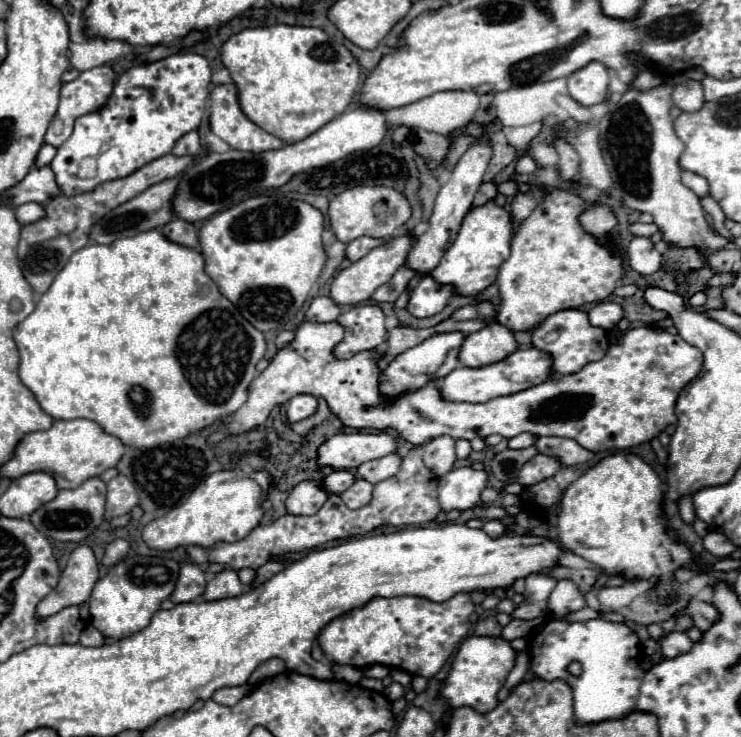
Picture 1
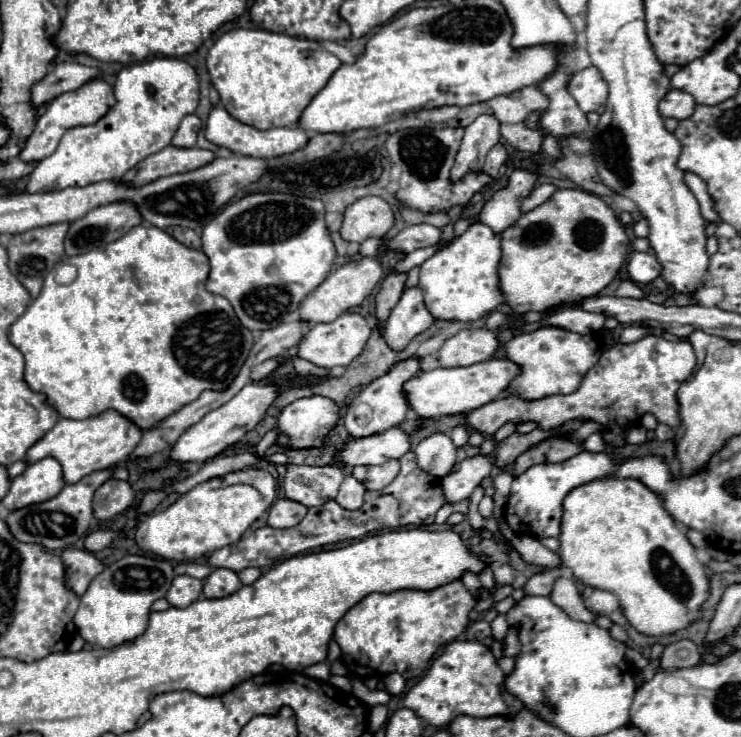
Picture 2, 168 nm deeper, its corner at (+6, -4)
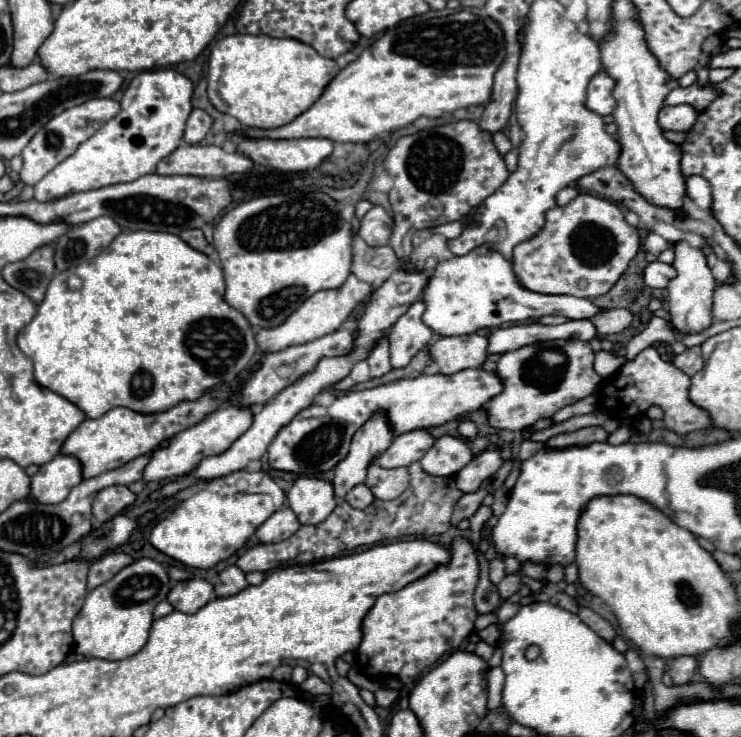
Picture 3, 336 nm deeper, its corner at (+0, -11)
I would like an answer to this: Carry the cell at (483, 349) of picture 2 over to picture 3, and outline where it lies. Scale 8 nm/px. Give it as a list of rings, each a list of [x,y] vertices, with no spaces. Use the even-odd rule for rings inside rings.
[[[477,333],[439,337],[427,349],[431,359],[439,365],[439,371],[451,375],[463,369],[481,367],[487,357],[487,339]]]

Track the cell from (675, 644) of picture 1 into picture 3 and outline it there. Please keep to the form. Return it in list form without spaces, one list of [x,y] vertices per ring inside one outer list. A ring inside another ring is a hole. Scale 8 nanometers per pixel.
[[[675,657],[675,659],[667,659],[667,669],[669,675],[673,679],[675,685],[683,685],[689,683],[695,669],[697,669],[697,659],[695,657]]]

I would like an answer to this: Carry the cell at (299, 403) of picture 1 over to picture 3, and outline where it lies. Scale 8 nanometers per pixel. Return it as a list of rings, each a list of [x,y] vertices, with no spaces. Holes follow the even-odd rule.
[[[465,369],[453,375],[419,375],[391,381],[375,389],[351,391],[343,397],[337,397],[333,405],[319,407],[311,405],[295,415],[295,419],[285,425],[269,447],[269,467],[297,473],[297,475],[317,475],[333,469],[349,453],[351,439],[355,431],[367,423],[375,413],[385,411],[389,427],[395,435],[409,433],[415,429],[427,429],[443,425],[447,421],[459,419],[461,415],[481,409],[491,397],[503,389],[495,373],[483,369]]]

